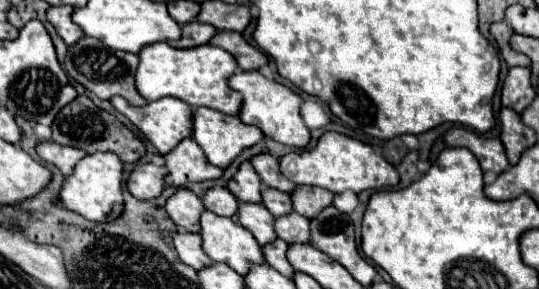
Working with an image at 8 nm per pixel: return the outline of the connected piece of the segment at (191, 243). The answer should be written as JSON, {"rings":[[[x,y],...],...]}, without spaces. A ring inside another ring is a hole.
{"rings":[[[181,231],[181,233],[175,235],[173,243],[175,243],[175,249],[177,249],[177,253],[179,253],[179,259],[181,259],[185,265],[193,267],[195,271],[215,265],[215,261],[211,261],[211,259],[205,255],[203,247],[201,247],[201,235]]]}

